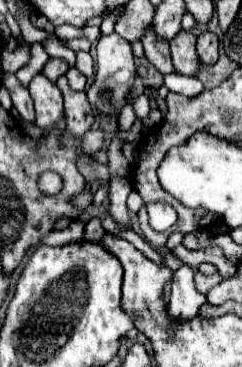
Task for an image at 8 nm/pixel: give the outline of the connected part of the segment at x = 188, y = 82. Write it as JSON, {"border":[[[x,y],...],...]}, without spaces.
{"border":[[[166,75],[164,77],[164,87],[168,91],[176,91],[182,95],[200,95],[204,91],[204,85],[196,77],[186,77],[186,75]]]}

